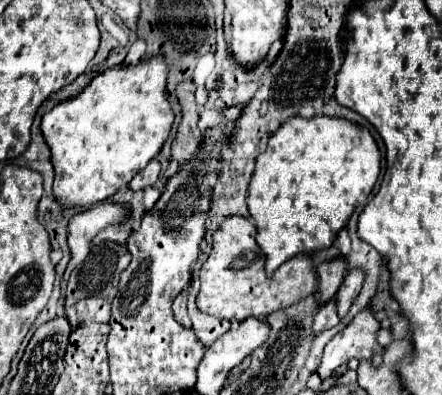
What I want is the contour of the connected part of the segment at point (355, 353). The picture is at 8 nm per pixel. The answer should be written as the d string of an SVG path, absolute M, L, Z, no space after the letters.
M368 305L352 319L352 323L348 323L342 329L340 337L336 335L326 345L318 375L326 379L332 375L336 367L348 363L350 359L368 361L374 355L382 355L384 347L378 345L376 341L378 331L380 331L380 321L374 317L374 309Z

